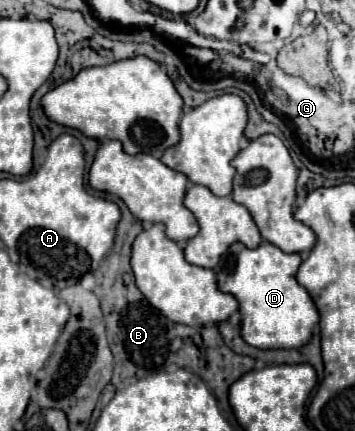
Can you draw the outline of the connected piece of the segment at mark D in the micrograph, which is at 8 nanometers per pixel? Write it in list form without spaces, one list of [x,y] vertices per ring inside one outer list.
[[[267,241],[257,249],[235,243],[221,257],[215,267],[219,289],[237,297],[241,335],[249,345],[259,349],[293,349],[303,347],[311,339],[313,325],[319,321],[319,311],[307,289],[295,279],[299,265],[299,253],[285,253]]]

